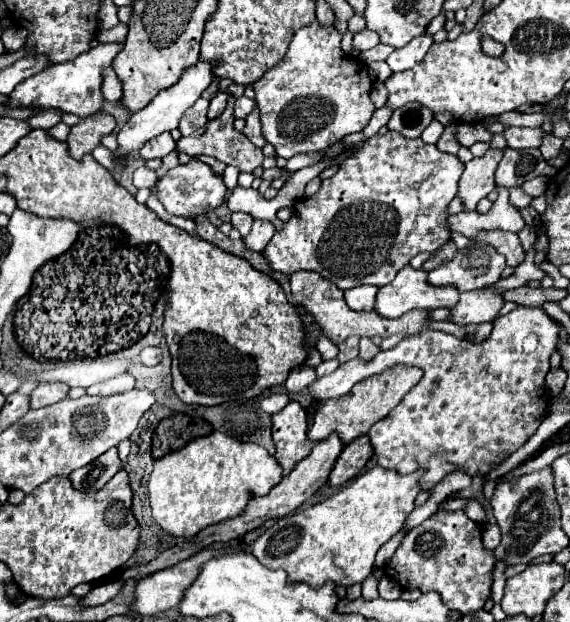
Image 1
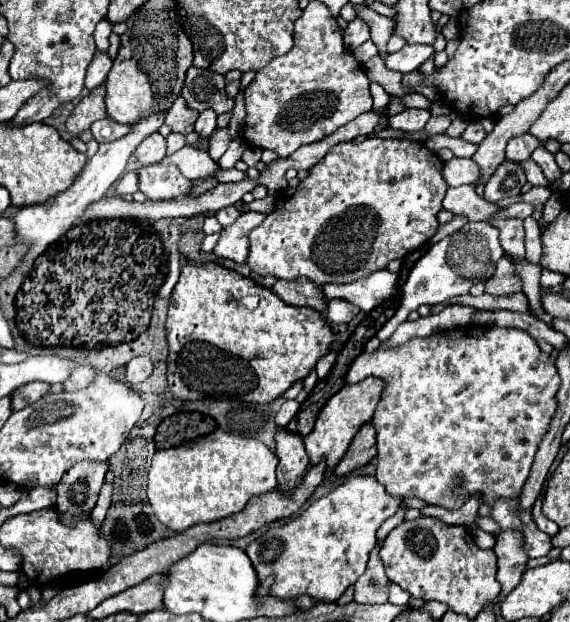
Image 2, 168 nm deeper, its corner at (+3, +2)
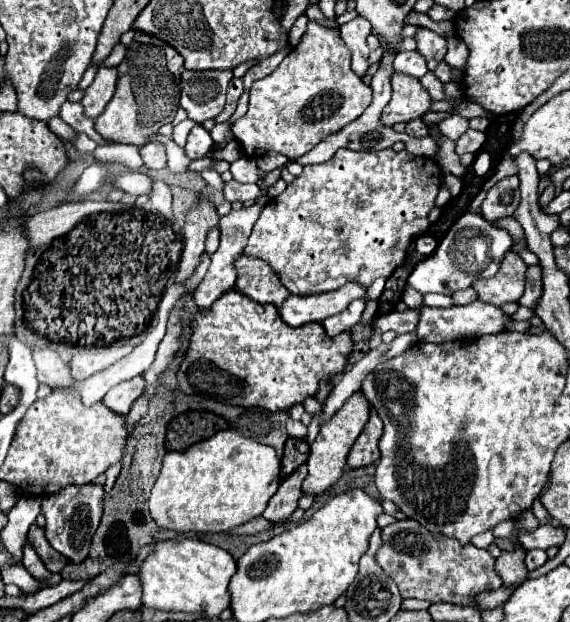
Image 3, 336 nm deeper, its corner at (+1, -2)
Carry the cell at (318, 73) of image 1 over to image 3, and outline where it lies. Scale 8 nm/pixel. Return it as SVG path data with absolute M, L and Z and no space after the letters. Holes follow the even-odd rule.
M308 22L308 30L300 44L280 62L280 66L266 78L256 80L250 88L248 112L232 126L232 136L242 144L248 158L262 156L264 152L280 152L290 160L296 160L310 152L326 136L340 132L346 124L354 122L372 100L372 90L350 68L350 50L338 36L338 30L324 28L316 22Z

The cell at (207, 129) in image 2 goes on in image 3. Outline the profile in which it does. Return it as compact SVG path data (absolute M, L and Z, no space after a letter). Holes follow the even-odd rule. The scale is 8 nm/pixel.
M198 124L198 126L194 126L194 128L190 130L188 142L186 142L186 146L184 146L184 152L186 152L186 156L188 156L190 160L196 160L196 158L202 158L202 156L210 150L212 144L214 144L214 140L210 138L210 132L206 132L206 130Z

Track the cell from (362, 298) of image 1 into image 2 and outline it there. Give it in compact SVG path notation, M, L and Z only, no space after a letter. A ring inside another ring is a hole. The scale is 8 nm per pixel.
M330 300L328 304L328 320L336 322L336 324L348 324L352 318L356 318L360 312L360 308L352 306L352 302L348 300Z

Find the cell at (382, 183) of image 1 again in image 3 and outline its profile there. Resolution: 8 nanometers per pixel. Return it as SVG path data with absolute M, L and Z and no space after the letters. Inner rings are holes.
M390 148L390 150L370 152L370 154L358 154L358 152L354 152L354 150L338 150L338 152L334 154L334 158L328 160L328 162L304 166L302 174L300 174L294 182L290 182L290 184L286 186L286 190L284 190L280 196L272 198L272 200L264 206L264 210L262 210L258 222L256 222L254 228L252 228L252 234L250 234L250 238L248 238L248 244L246 244L244 252L246 252L248 256L254 256L254 258L260 258L260 260L268 262L268 264L274 268L274 272L280 276L280 282L288 288L290 294L302 294L302 296L306 296L306 294L330 292L330 290L342 288L346 282L356 282L356 284L360 284L360 286L368 286L368 284L372 284L372 282L374 282L376 278L380 278L380 276L388 278L388 276L404 262L408 246L410 246L418 236L422 236L422 234L428 230L428 220L426 220L426 218L428 218L428 212L434 208L434 198L436 198L436 194L438 194L438 190L440 190L440 178L438 178L438 176L440 176L440 168L436 166L436 162L434 162L432 158L424 158L424 160L422 160L422 156L412 156L412 154L408 154L406 150L394 152L394 150Z

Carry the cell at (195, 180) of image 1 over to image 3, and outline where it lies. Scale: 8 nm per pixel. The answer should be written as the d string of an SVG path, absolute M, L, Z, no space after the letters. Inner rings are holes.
M122 172L122 174L114 176L112 184L114 184L114 188L118 188L126 194L140 196L140 194L150 194L152 178L148 174L142 174L142 172Z

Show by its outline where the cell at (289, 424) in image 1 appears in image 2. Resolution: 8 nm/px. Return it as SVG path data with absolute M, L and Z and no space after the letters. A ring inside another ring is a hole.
M278 428L278 432L276 432L276 456L280 458L280 464L278 464L278 482L280 482L280 488L282 490L292 490L296 486L296 482L304 476L304 472L306 472L306 468L310 464L300 434L288 432L286 428Z

